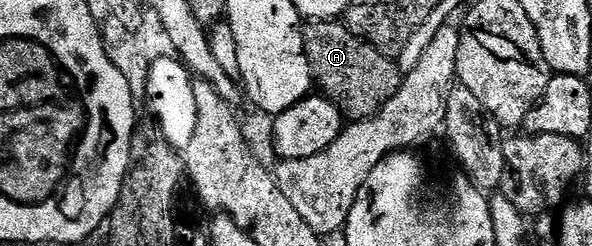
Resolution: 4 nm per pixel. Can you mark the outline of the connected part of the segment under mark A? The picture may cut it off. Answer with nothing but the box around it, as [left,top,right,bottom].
[303,19,402,122]

